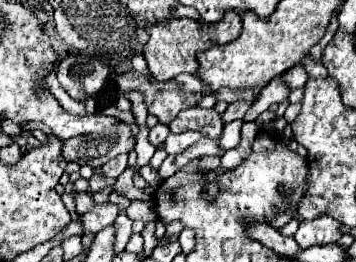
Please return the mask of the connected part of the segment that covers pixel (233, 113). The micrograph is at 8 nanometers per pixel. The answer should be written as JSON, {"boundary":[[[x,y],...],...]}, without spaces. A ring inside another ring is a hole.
{"boundary":[[[236,101],[236,103],[230,103],[228,109],[224,111],[222,119],[224,119],[226,123],[230,123],[230,121],[234,121],[234,119],[242,119],[250,107],[252,107],[250,101]]]}

